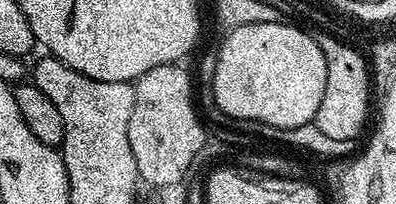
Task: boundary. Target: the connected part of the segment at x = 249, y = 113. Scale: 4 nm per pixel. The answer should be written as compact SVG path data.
M288 22L277 24L245 24L229 29L222 49L217 49L218 61L214 82L214 101L232 119L254 119L270 127L292 128L311 123L318 113L320 98L326 85L326 59L317 39Z

